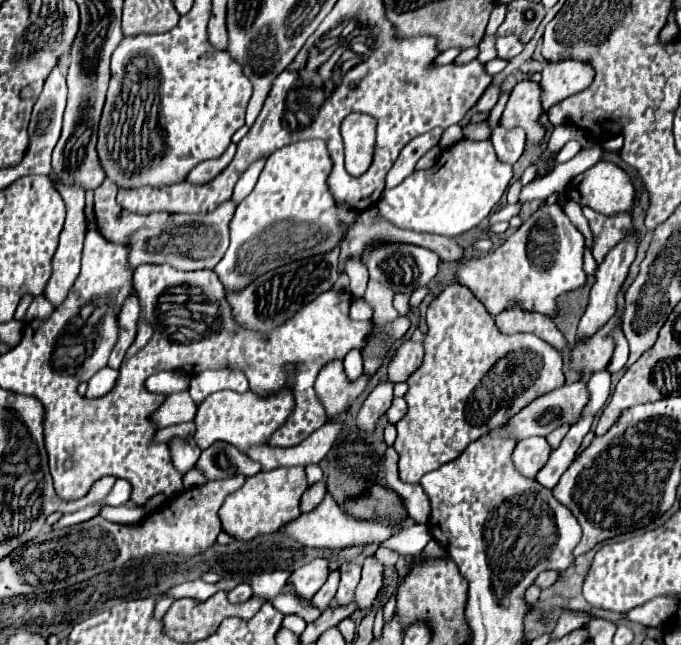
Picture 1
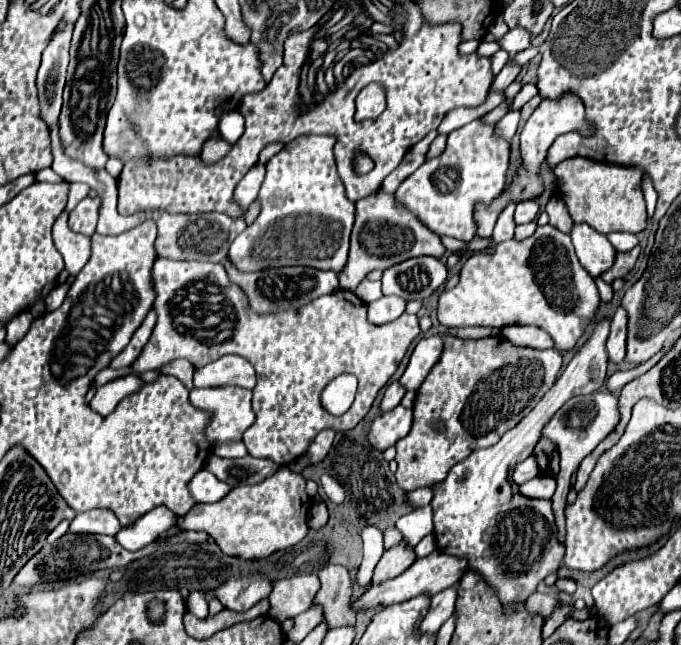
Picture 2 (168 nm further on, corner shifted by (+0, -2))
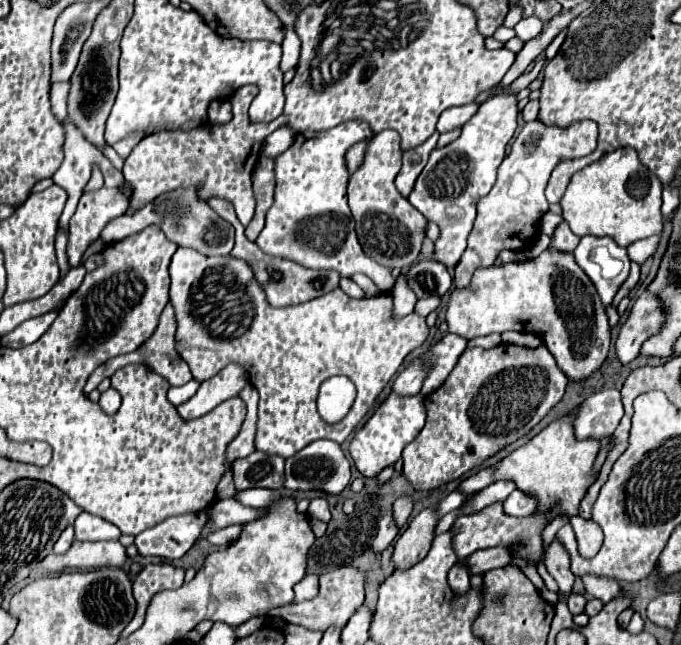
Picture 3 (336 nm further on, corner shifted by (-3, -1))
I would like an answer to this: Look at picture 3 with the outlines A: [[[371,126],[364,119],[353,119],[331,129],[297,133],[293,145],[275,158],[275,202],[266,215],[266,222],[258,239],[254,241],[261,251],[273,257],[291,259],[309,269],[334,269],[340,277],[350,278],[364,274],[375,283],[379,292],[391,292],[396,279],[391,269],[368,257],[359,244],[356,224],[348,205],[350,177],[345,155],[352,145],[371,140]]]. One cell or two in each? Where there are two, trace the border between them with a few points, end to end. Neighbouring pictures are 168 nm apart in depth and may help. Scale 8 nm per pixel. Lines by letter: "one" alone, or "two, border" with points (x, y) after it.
A: one

